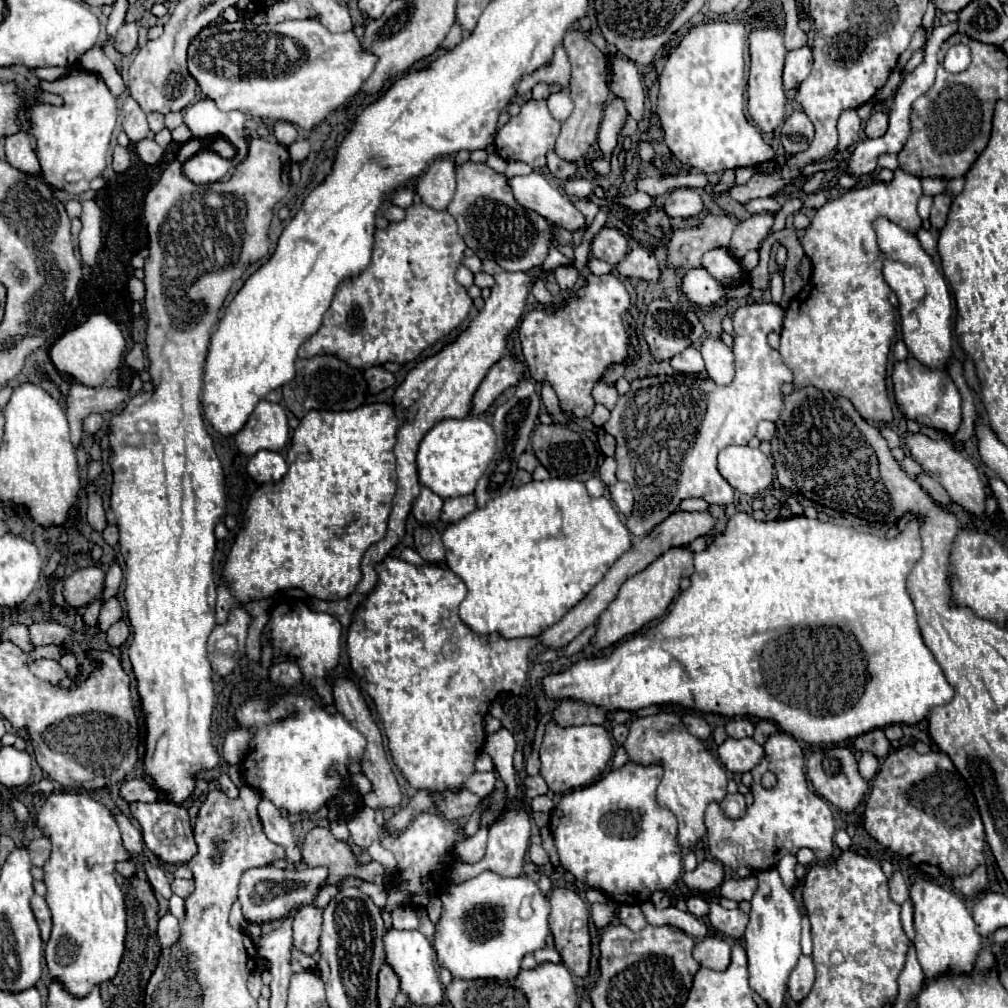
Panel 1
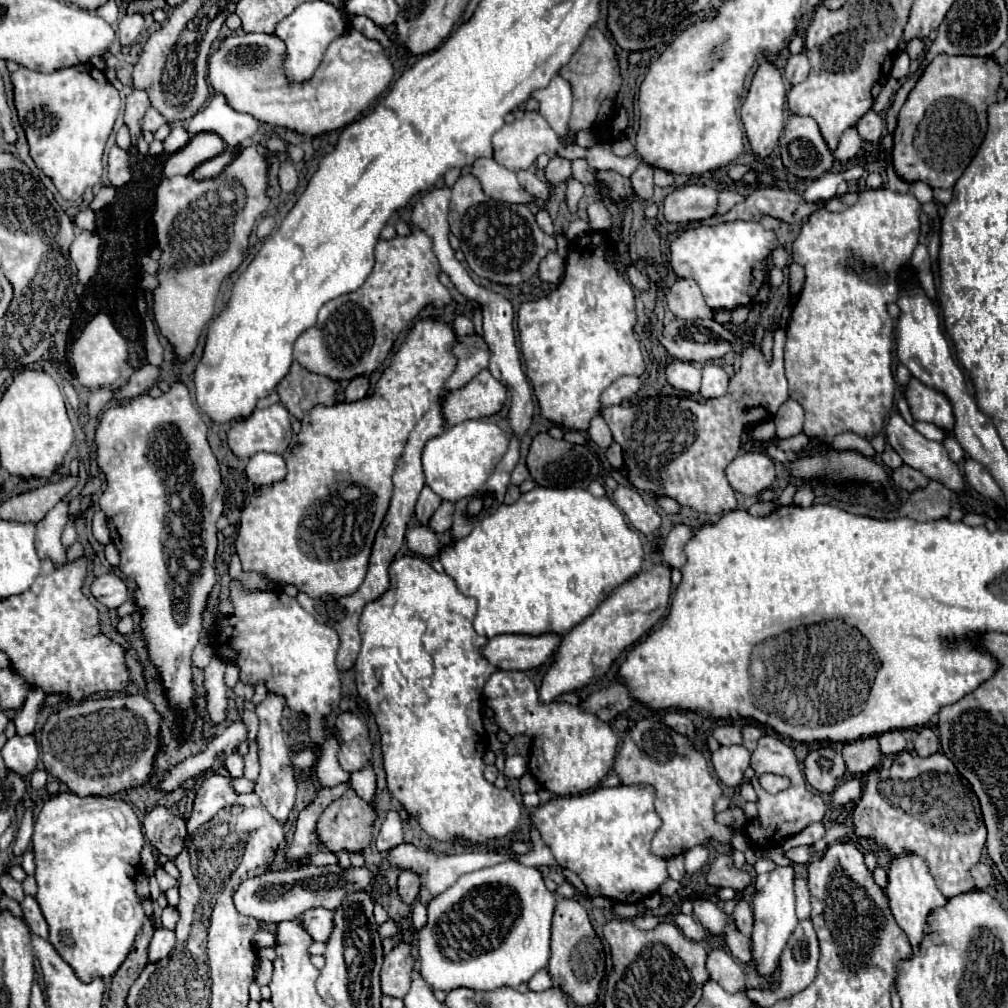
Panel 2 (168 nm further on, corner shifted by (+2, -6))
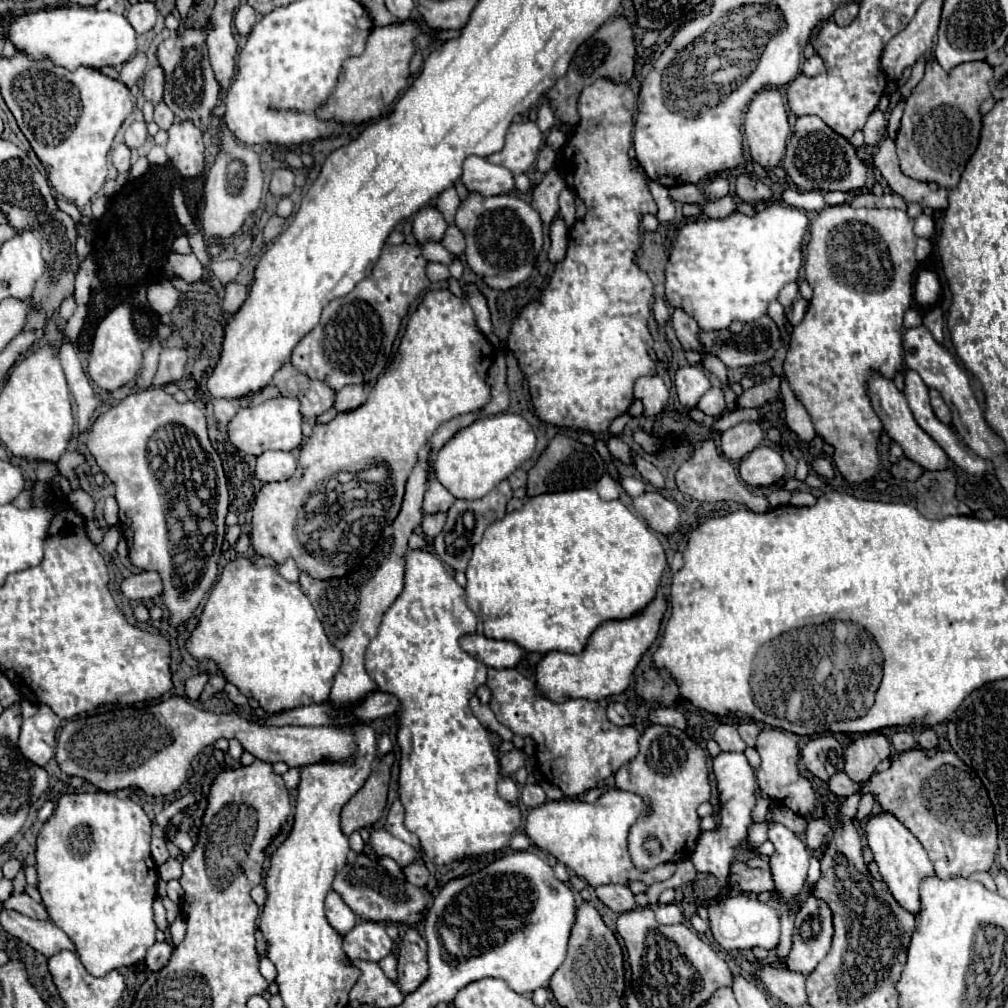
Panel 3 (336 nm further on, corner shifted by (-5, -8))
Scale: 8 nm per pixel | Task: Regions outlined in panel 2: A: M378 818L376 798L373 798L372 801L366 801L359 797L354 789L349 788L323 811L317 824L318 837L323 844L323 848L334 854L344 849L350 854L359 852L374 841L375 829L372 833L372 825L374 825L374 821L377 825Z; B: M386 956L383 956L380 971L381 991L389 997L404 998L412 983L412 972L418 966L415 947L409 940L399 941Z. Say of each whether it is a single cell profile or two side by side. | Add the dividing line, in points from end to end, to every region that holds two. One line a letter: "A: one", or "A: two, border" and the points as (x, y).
A: one
B: one

